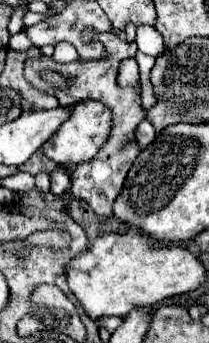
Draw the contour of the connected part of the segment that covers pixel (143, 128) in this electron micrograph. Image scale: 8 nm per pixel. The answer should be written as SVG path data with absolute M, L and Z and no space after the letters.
M142 120L142 122L140 122L140 126L138 126L138 130L136 130L136 138L138 138L140 148L148 146L148 144L154 140L154 136L156 136L154 126L152 126L148 120Z

